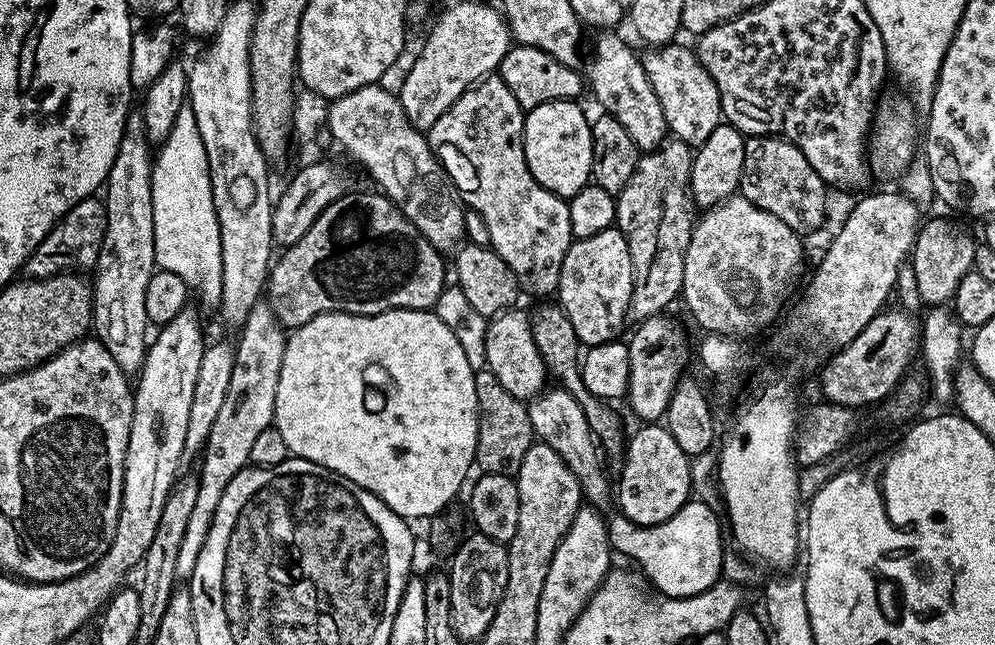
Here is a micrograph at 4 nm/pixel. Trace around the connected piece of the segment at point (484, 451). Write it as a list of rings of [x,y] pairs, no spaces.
[[[487,370],[476,372],[474,390],[480,411],[475,467],[480,468],[481,473],[515,477],[518,466],[522,466],[522,458],[526,458],[526,450],[530,450],[534,442],[528,405],[510,394],[510,390],[506,390],[506,386],[502,386],[502,382],[498,382],[498,378]]]

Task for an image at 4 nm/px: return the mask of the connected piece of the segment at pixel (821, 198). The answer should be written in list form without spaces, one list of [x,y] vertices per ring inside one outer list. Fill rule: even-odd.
[[[750,136],[745,139],[739,195],[766,210],[766,214],[774,214],[774,218],[786,222],[790,230],[807,234],[823,226],[827,191],[829,189],[824,180],[818,178],[814,166],[806,162],[806,154],[783,136]]]

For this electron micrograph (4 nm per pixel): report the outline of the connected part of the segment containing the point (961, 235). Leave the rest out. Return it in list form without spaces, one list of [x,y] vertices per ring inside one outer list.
[[[949,216],[925,219],[917,229],[916,240],[910,253],[910,263],[917,279],[920,301],[927,307],[947,305],[957,292],[958,283],[973,267],[974,254],[978,247],[971,232],[961,219]]]

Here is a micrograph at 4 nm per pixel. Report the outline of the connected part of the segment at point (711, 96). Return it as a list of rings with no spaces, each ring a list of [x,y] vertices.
[[[680,42],[653,47],[648,50],[648,53],[643,53],[642,59],[646,74],[654,86],[654,94],[658,94],[662,114],[666,114],[666,126],[669,133],[689,146],[704,144],[706,138],[710,138],[710,134],[714,134],[714,130],[722,122],[718,86],[714,86],[714,78],[710,78],[706,66],[702,66],[702,62],[696,57],[696,53],[691,47],[683,48]]]

